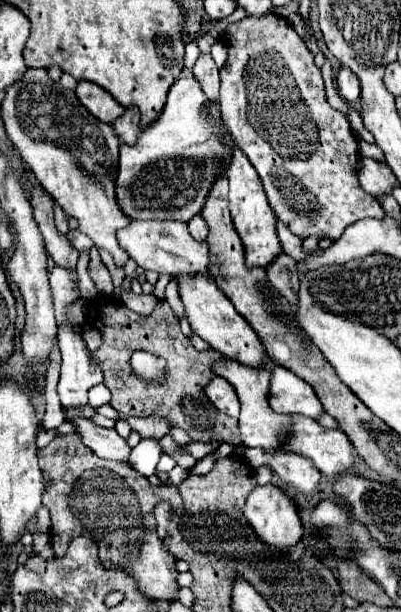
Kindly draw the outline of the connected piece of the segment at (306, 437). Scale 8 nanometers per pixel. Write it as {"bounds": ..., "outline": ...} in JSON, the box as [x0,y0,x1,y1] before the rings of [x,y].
{"bounds":[287,417,355,477],"outline":[[[293,417],[293,429],[291,437],[287,441],[287,451],[299,453],[313,461],[313,465],[325,475],[325,477],[339,477],[343,473],[351,471],[351,465],[355,463],[355,449],[349,441],[349,437],[341,429],[325,429],[311,417]]]}

